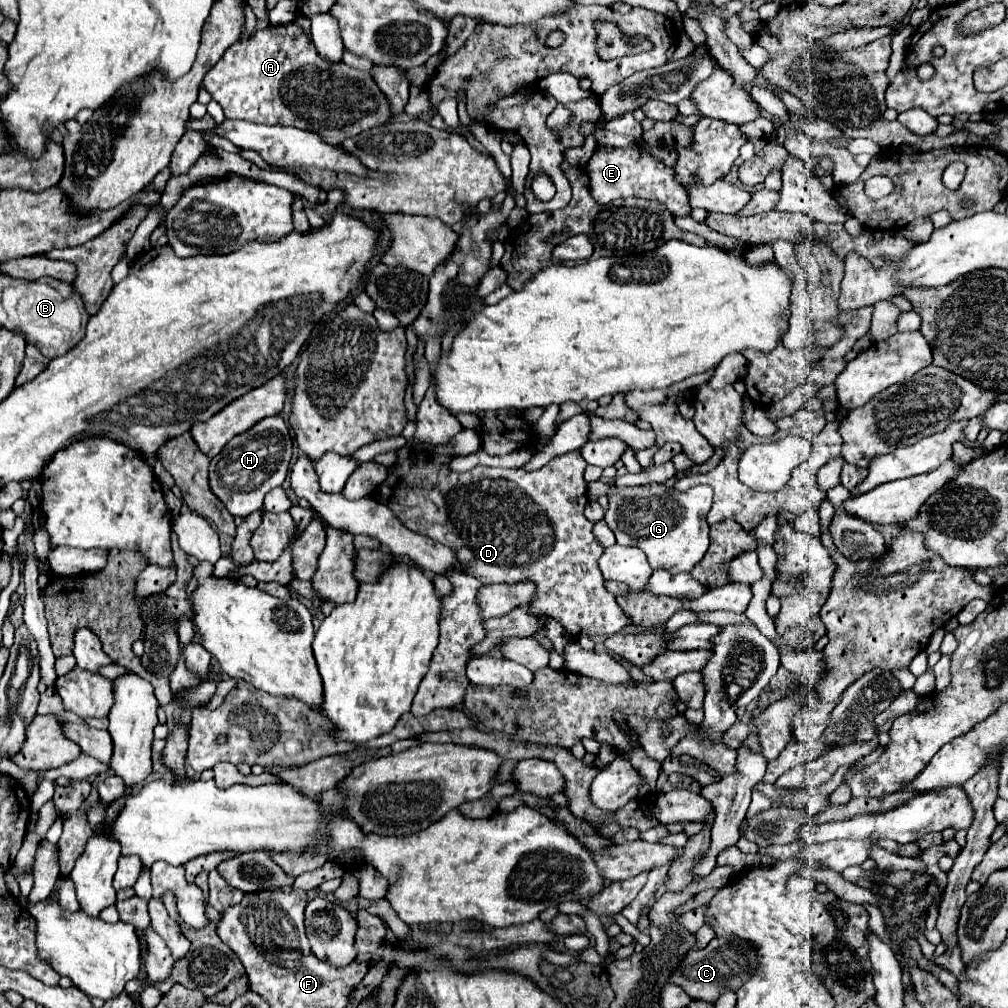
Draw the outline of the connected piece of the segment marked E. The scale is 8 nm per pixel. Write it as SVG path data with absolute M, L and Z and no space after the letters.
M597 148L587 164L587 174L591 180L591 194L599 204L609 204L615 198L629 198L629 196L637 196L637 198L645 198L645 200L659 200L663 202L671 214L675 216L687 216L691 214L691 204L689 204L689 196L687 190L683 186L679 186L673 180L673 170L663 166L661 162L655 162L655 158L651 158L649 152L645 152L643 148L639 148L641 156L635 156L637 148L615 148L611 152Z

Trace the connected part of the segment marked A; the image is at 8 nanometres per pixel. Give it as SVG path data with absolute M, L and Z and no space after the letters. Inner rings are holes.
M267 26L249 40L227 48L217 66L203 78L205 88L217 100L227 118L249 120L255 124L281 124L315 130L327 142L343 142L389 116L389 104L371 74L363 74L347 64L329 66L319 58L313 42L299 34L299 26Z

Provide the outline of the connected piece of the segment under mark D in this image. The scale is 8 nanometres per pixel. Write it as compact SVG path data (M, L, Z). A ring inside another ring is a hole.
M567 452L555 456L547 466L535 472L525 472L521 468L487 468L477 466L465 474L451 472L447 468L447 456L411 456L407 462L389 472L387 480L377 488L375 500L387 504L403 524L443 546L455 550L457 560L463 564L465 572L479 578L483 584L499 582L521 582L531 580L539 586L539 600L535 600L535 610L555 618L571 636L611 636L625 626L629 618L619 608L615 594L607 592L603 574L597 566L603 546L593 534L593 522L583 514L587 506L587 482L583 478L587 462L581 452Z

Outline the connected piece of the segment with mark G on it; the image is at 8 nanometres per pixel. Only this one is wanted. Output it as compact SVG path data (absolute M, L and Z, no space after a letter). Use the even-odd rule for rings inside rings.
M655 486L613 488L609 492L609 508L605 520L615 532L617 544L641 548L653 568L667 568L671 572L689 572L709 548L709 524L705 520L711 508L713 490L705 486L687 492L667 490Z

